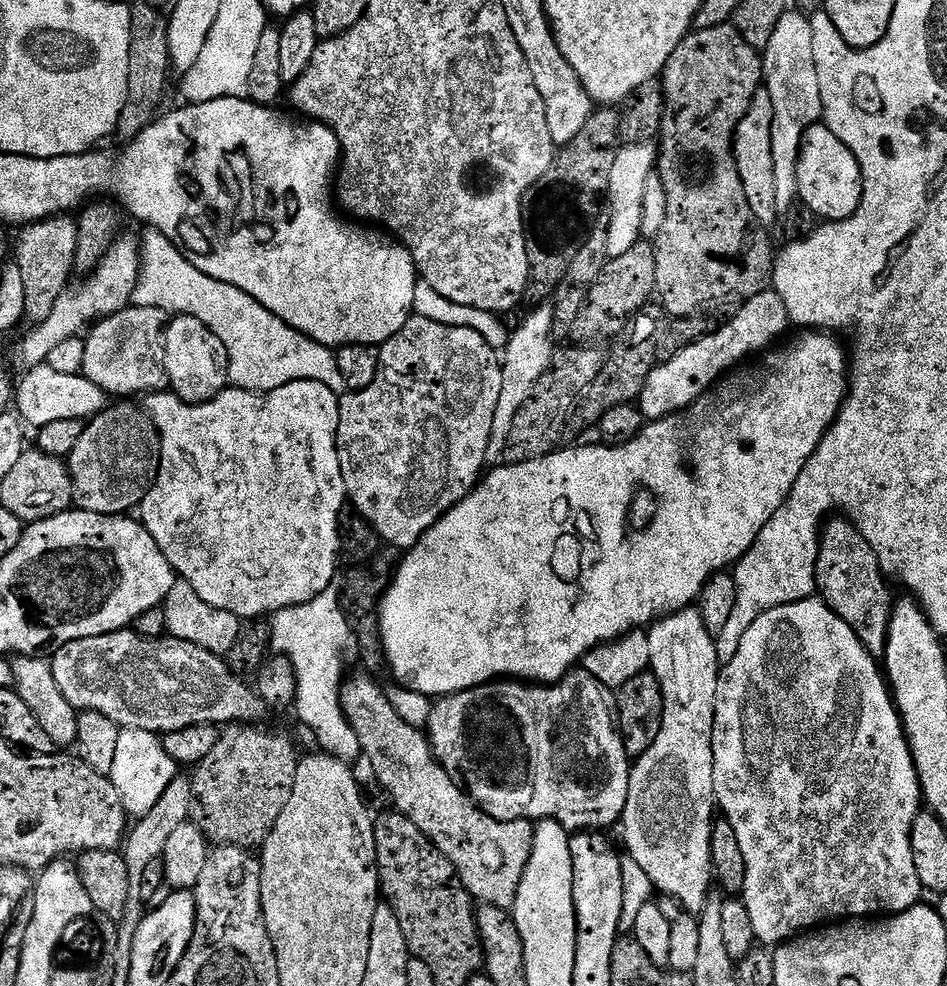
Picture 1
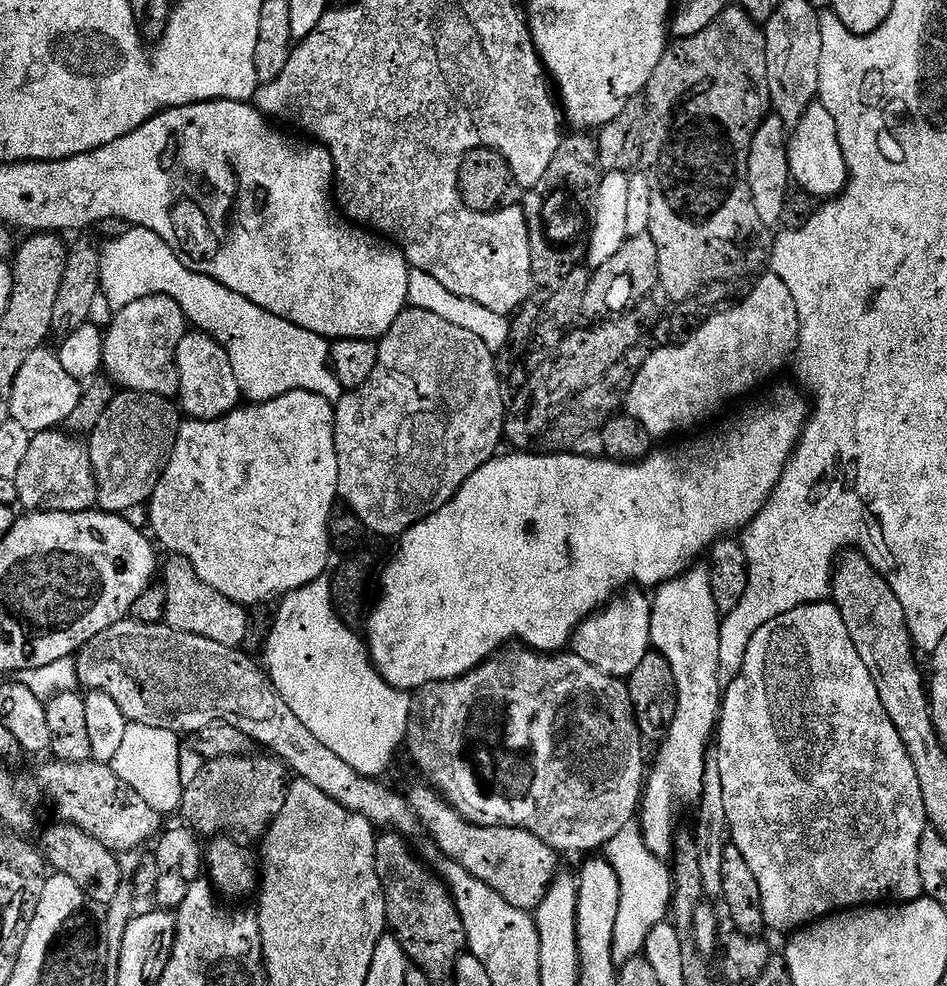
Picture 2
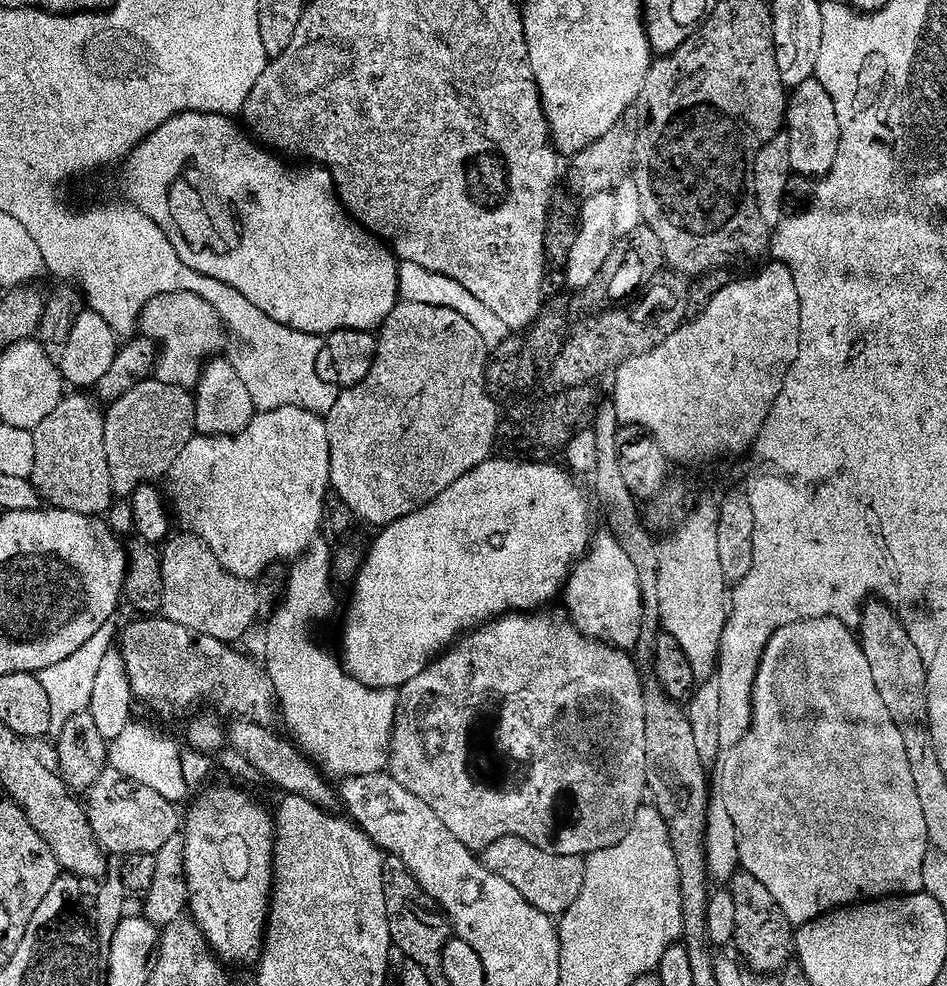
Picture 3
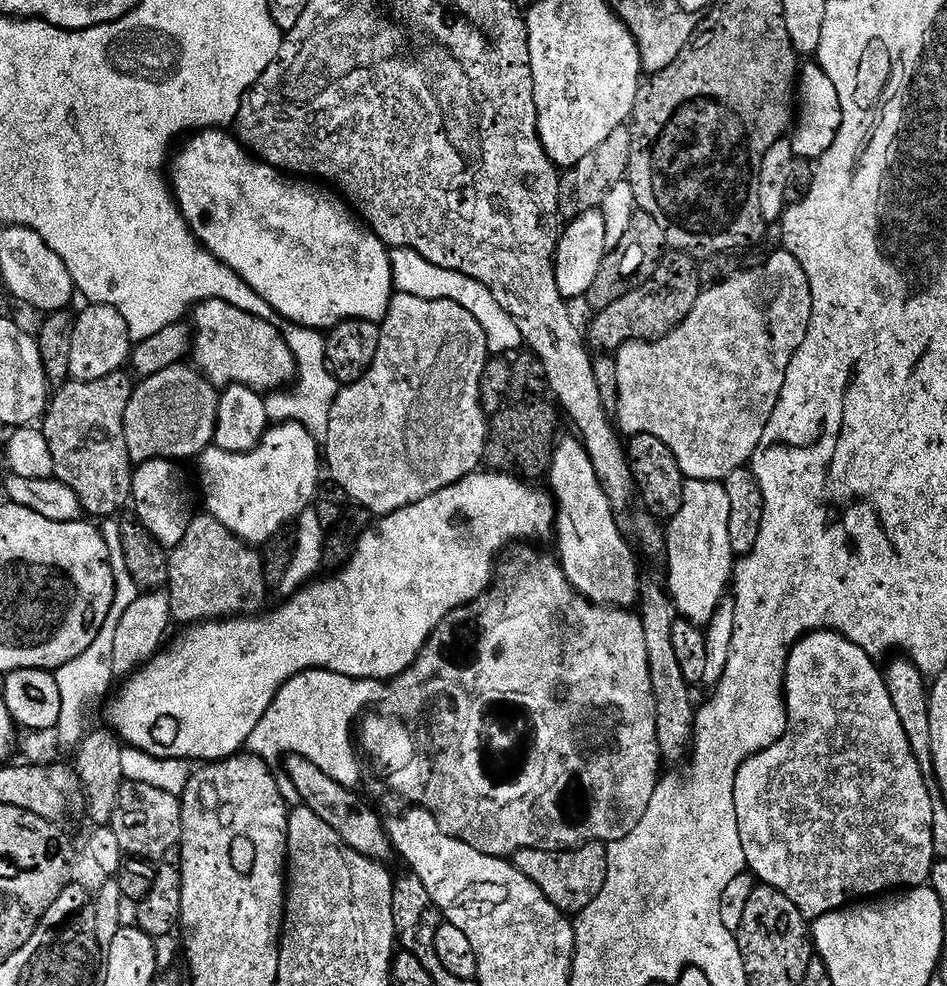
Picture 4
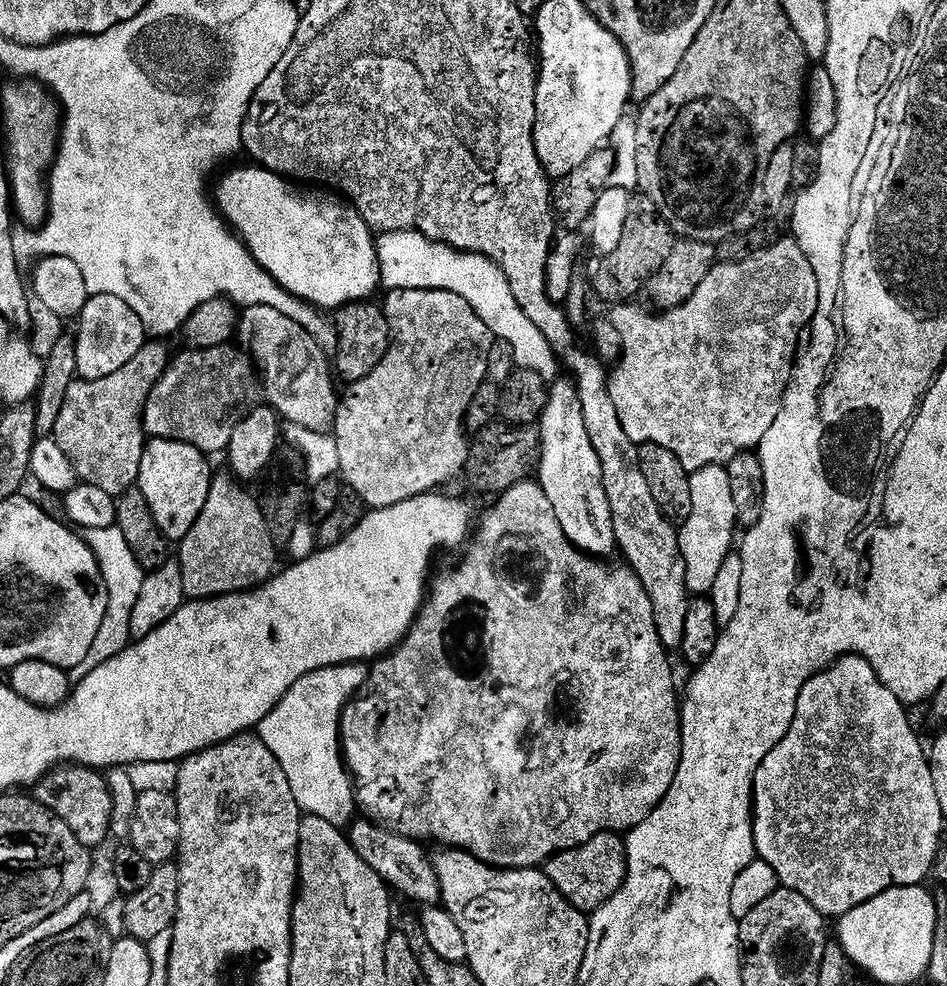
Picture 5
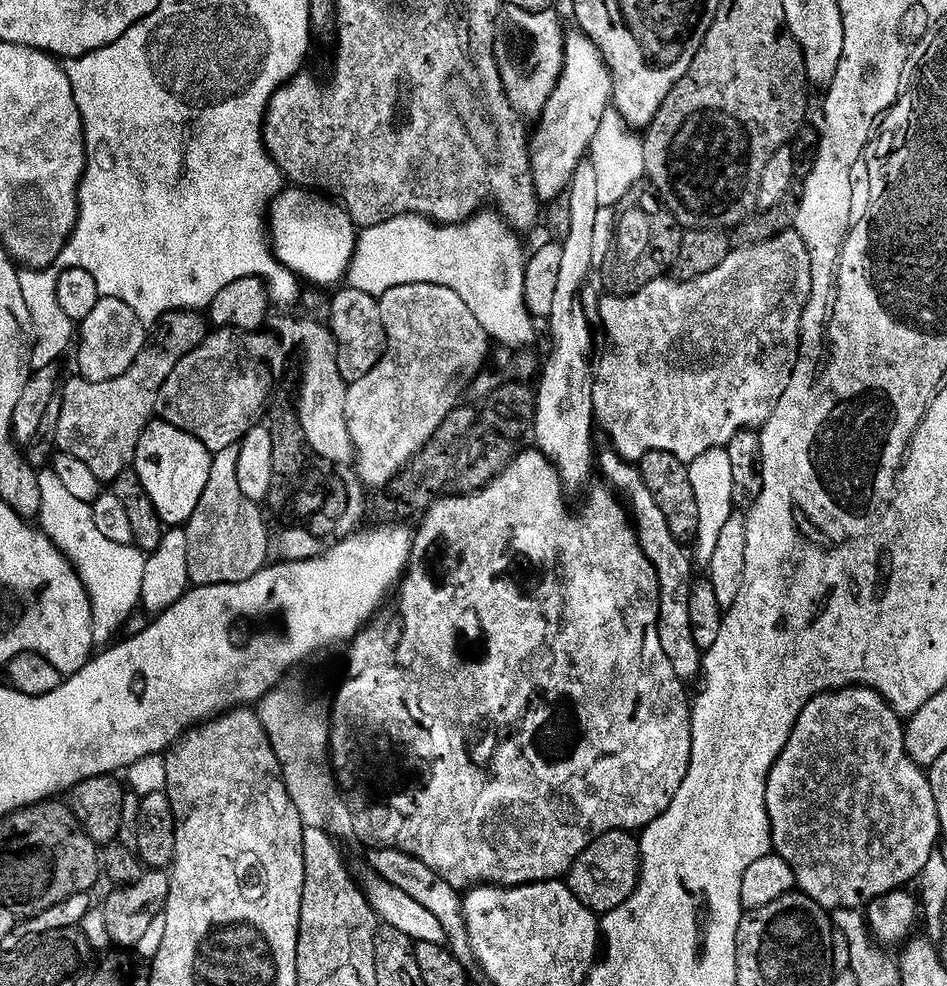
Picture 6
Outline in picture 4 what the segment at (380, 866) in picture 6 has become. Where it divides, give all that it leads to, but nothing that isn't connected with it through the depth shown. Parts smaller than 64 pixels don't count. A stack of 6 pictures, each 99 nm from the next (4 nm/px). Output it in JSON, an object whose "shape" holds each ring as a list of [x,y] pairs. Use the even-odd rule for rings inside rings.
{"shape":[[[288,756],[286,762],[288,776],[292,779],[292,788],[300,795],[299,803],[314,810],[314,814],[318,814],[318,818],[322,818],[326,826],[335,830],[338,838],[342,838],[342,842],[346,842],[350,850],[358,850],[358,854],[371,860],[388,862],[388,859],[393,859],[394,849],[382,818],[380,820],[375,810],[359,796],[359,791],[334,782],[334,778],[322,774],[322,770],[314,766],[314,762],[301,756]]]}

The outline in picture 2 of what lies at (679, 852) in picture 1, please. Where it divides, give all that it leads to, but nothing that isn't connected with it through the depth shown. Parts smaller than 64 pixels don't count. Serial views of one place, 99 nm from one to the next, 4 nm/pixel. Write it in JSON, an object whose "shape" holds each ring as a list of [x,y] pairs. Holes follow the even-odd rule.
{"shape":[[[689,567],[687,572],[680,573],[673,580],[665,580],[655,589],[652,601],[652,621],[650,634],[655,651],[670,662],[670,670],[674,670],[676,683],[676,713],[674,722],[668,727],[667,733],[659,745],[660,753],[656,761],[651,761],[650,771],[644,781],[644,794],[638,809],[638,823],[640,832],[644,836],[646,846],[659,860],[667,861],[673,855],[676,847],[678,828],[676,819],[682,808],[691,809],[699,805],[702,794],[702,778],[706,758],[710,754],[710,745],[714,740],[714,733],[720,719],[720,701],[722,699],[722,681],[720,678],[720,659],[718,646],[720,645],[720,621],[722,614],[714,602],[714,594],[710,591],[710,574],[707,567]]]}

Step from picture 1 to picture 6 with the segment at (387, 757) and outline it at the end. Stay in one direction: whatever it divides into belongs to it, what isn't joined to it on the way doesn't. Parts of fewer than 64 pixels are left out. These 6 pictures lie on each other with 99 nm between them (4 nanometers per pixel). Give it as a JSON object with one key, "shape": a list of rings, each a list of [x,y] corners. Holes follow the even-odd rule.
{"shape":[[[607,832],[591,844],[568,871],[566,883],[587,908],[603,914],[622,906],[640,881],[640,841],[631,832]]]}

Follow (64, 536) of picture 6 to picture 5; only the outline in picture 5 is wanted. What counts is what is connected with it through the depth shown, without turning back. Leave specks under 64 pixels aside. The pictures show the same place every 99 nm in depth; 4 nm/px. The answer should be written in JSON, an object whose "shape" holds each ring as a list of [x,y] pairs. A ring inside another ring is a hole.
{"shape":[[[120,528],[85,531],[83,538],[90,546],[90,550],[94,550],[94,558],[102,570],[102,578],[108,591],[108,605],[106,618],[102,618],[102,627],[98,630],[98,638],[94,638],[94,646],[90,646],[90,654],[86,654],[86,658],[82,658],[82,662],[71,669],[71,679],[76,682],[83,676],[90,675],[98,666],[102,666],[102,662],[110,662],[110,658],[122,654],[122,650],[126,650],[129,644],[133,643],[130,618],[134,616],[134,605],[138,603],[138,594],[142,594],[142,582],[146,575],[144,567],[134,558],[130,550],[130,542],[122,538]]]}

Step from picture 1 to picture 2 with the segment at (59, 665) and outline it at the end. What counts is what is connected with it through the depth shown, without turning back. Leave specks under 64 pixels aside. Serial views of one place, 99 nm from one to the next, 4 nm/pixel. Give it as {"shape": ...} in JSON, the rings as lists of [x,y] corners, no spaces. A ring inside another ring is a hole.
{"shape":[[[131,618],[119,620],[102,630],[100,636],[94,637],[84,648],[76,653],[76,673],[80,684],[94,692],[105,692],[118,702],[118,710],[126,717],[129,724],[158,727],[177,734],[191,734],[202,730],[202,726],[210,726],[210,722],[222,721],[234,726],[234,730],[242,730],[249,736],[253,745],[267,750],[285,765],[299,779],[310,782],[310,786],[318,786],[322,794],[330,794],[334,802],[346,806],[351,812],[357,812],[372,823],[377,830],[391,829],[405,838],[412,838],[418,832],[418,821],[412,812],[407,799],[400,796],[392,788],[380,784],[379,779],[360,776],[354,766],[346,766],[334,750],[326,750],[325,744],[318,742],[302,721],[294,715],[294,710],[286,706],[282,694],[272,685],[267,671],[259,663],[256,664],[249,653],[240,648],[227,648],[218,642],[210,642],[210,638],[198,638],[198,634],[186,634],[182,630],[174,630],[168,623],[143,624]]]}

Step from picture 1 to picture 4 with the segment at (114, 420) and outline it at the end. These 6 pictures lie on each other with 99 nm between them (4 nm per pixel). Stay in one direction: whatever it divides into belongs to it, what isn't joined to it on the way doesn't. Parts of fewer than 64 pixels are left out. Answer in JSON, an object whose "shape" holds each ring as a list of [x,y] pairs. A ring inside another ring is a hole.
{"shape":[[[181,362],[153,376],[143,377],[133,387],[124,415],[126,450],[133,465],[148,460],[181,462],[199,457],[216,439],[216,419],[220,409],[217,385],[195,367]]]}

